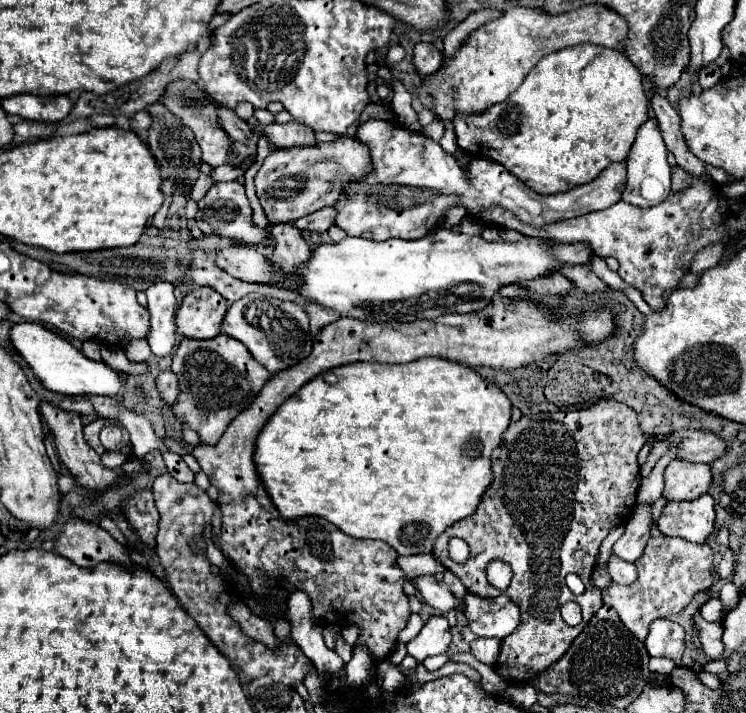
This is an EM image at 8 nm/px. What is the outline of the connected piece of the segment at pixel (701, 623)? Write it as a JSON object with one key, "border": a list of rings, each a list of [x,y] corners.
{"border":[[[699,612],[693,614],[693,620],[695,620],[697,628],[699,628],[699,642],[701,642],[703,650],[705,650],[713,660],[717,660],[719,656],[723,656],[723,650],[725,650],[725,648],[723,648],[723,640],[721,640],[721,634],[723,634],[721,622],[709,624],[709,622],[705,622],[705,620],[701,618]]]}

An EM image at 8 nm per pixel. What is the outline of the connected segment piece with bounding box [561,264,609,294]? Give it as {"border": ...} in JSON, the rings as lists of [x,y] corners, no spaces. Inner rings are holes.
{"border":[[[585,264],[585,266],[569,266],[569,268],[563,268],[561,272],[563,272],[569,280],[573,280],[577,288],[581,288],[581,290],[587,292],[587,294],[607,292],[607,290],[609,290],[609,286],[607,286],[601,278],[597,278],[597,276],[593,274],[591,266],[587,266],[587,264]]]}

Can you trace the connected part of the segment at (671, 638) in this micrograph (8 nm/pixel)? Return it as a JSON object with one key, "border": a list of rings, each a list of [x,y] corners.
{"border":[[[667,618],[655,620],[649,626],[645,646],[647,646],[649,656],[671,658],[679,664],[685,650],[685,630]]]}

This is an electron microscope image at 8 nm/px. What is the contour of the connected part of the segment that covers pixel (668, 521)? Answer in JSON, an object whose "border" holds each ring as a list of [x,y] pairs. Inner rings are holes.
{"border":[[[709,494],[689,502],[671,502],[665,506],[657,528],[665,536],[679,536],[693,544],[703,544],[715,528],[715,508]]]}

